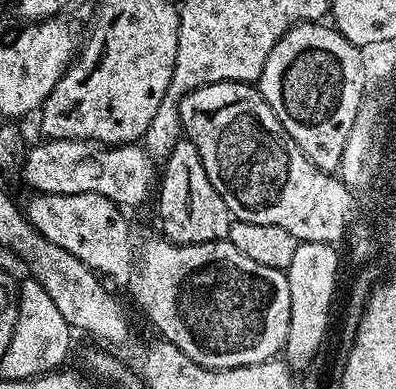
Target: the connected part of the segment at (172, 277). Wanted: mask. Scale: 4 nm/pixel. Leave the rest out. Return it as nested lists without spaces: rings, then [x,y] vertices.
[[[79,192],[78,194],[34,193],[32,197],[33,199],[26,205],[24,203],[23,206],[25,219],[44,238],[51,240],[51,244],[59,244],[59,248],[63,248],[67,252],[71,252],[71,256],[83,260],[83,264],[87,264],[91,269],[97,271],[98,275],[104,276],[110,283],[118,282],[121,286],[129,286],[130,296],[137,301],[137,306],[145,313],[146,320],[161,333],[158,335],[164,341],[175,344],[175,348],[179,348],[179,352],[191,356],[191,360],[195,360],[199,365],[205,366],[209,370],[235,369],[240,366],[259,365],[260,362],[276,359],[284,351],[288,325],[291,319],[291,297],[286,271],[267,268],[267,264],[259,264],[255,260],[250,260],[249,257],[243,256],[243,252],[239,252],[239,248],[235,248],[235,244],[231,244],[227,240],[204,242],[203,244],[183,244],[181,246],[178,242],[171,242],[164,236],[145,238],[144,228],[136,226],[133,222],[128,222],[125,219],[126,211],[107,196],[99,196],[99,192]]]

